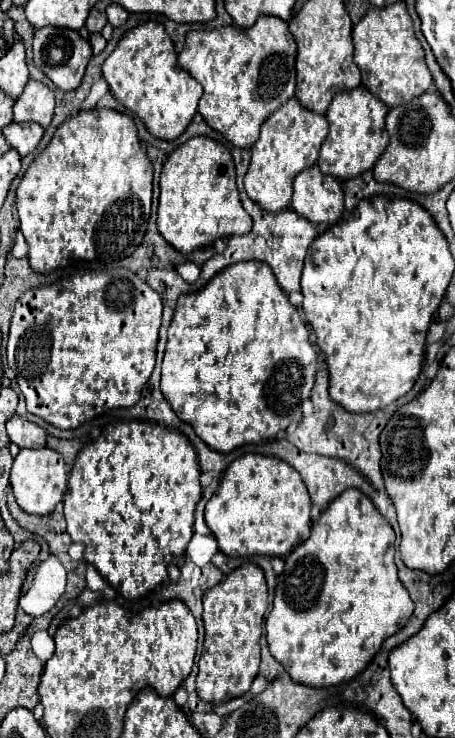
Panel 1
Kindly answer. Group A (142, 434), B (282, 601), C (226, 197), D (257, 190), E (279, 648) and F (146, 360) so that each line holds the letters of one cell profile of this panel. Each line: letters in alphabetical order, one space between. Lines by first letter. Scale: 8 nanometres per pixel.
A
B E
C
D
F

